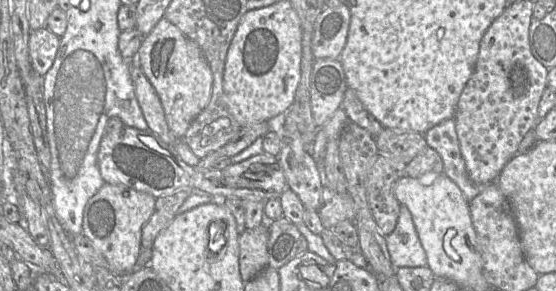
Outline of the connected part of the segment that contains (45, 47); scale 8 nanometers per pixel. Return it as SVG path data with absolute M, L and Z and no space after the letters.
M47 27L31 31L29 56L33 70L44 76L51 68L58 51L60 37Z

